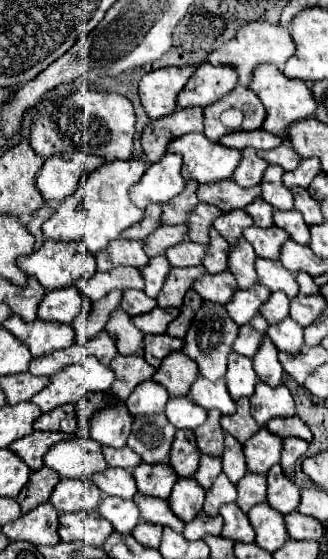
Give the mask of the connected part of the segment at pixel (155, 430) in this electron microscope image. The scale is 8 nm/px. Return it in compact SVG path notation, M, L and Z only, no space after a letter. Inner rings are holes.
M137 416L127 446L141 456L145 464L167 464L175 426L165 416Z

